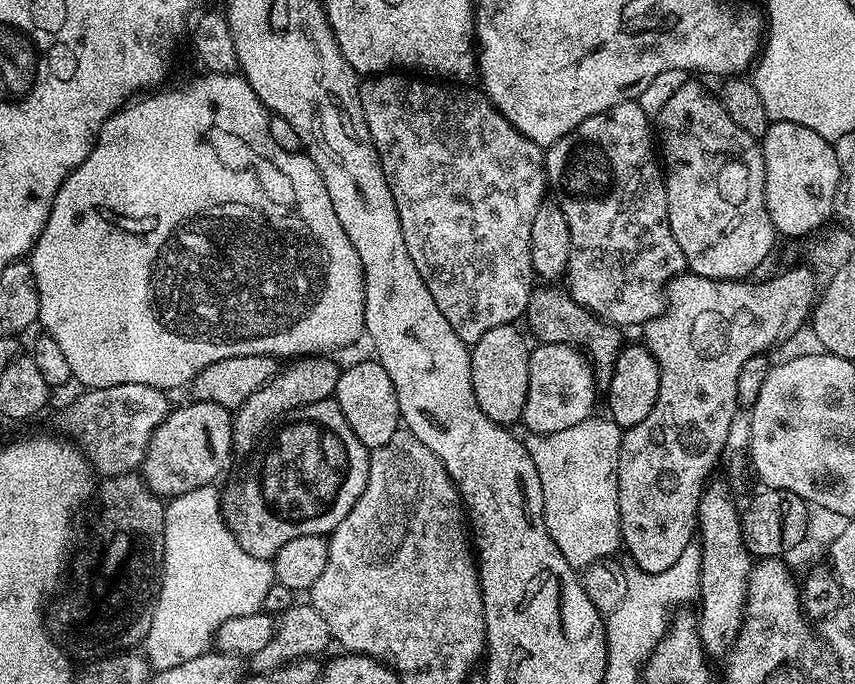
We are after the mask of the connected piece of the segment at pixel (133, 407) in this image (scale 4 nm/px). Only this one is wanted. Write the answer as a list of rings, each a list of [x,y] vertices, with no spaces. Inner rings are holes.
[[[119,384],[90,388],[81,393],[64,412],[64,428],[69,432],[65,433],[82,445],[88,463],[101,477],[135,473],[143,465],[154,430],[170,411],[165,389],[145,384]]]

